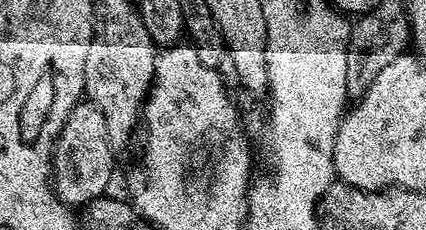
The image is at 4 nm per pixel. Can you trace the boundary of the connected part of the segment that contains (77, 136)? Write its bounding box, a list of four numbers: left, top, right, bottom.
[52,102,114,208]

